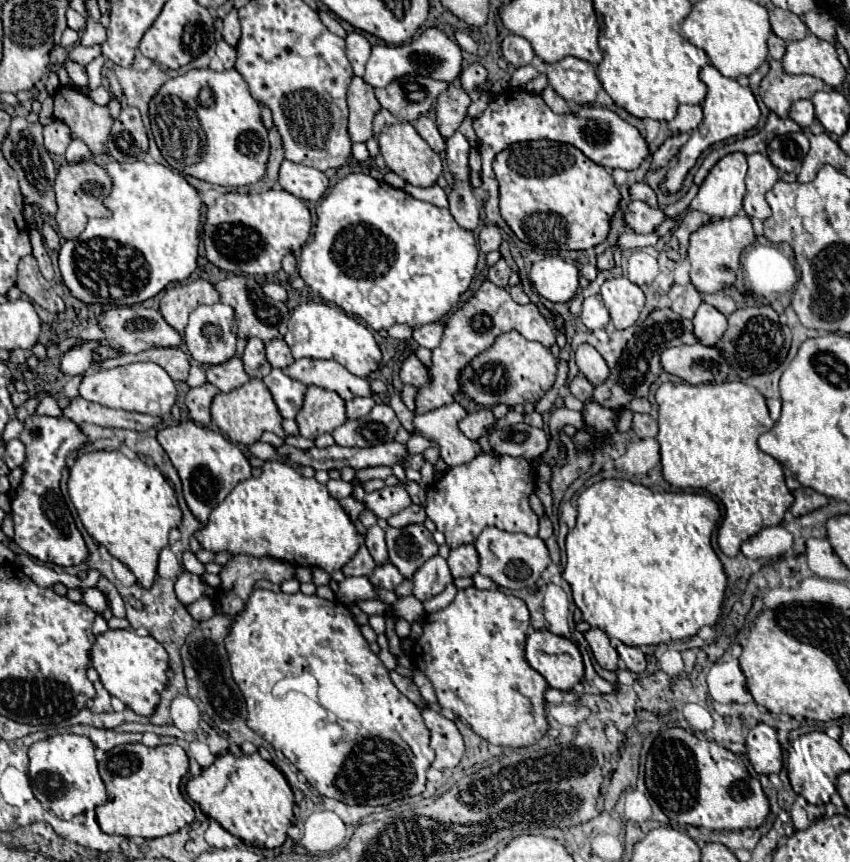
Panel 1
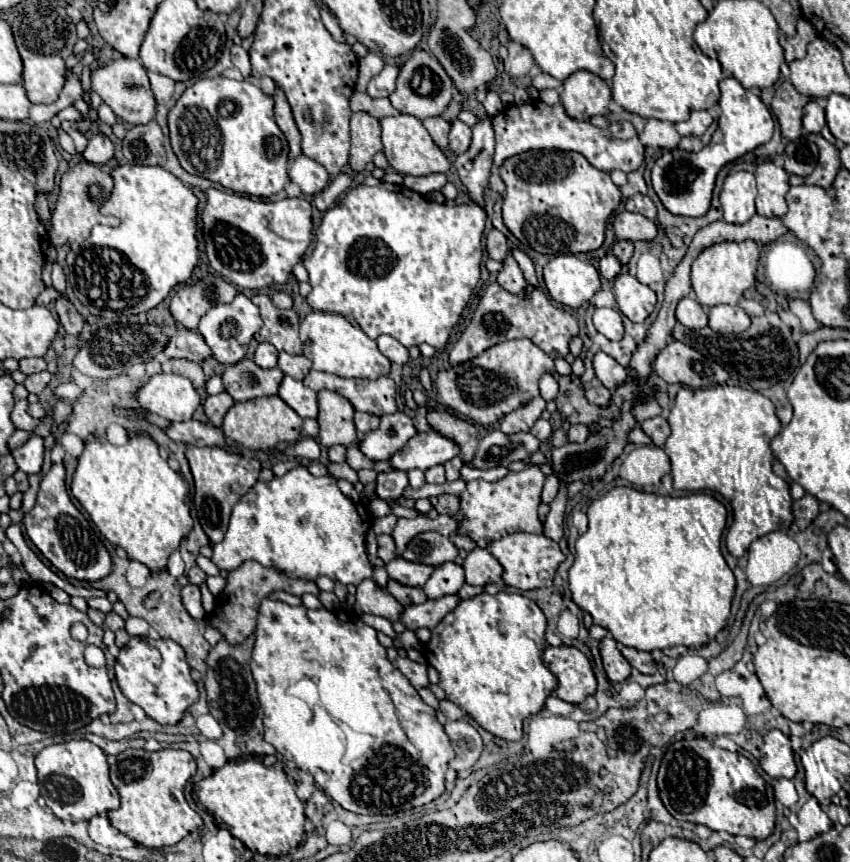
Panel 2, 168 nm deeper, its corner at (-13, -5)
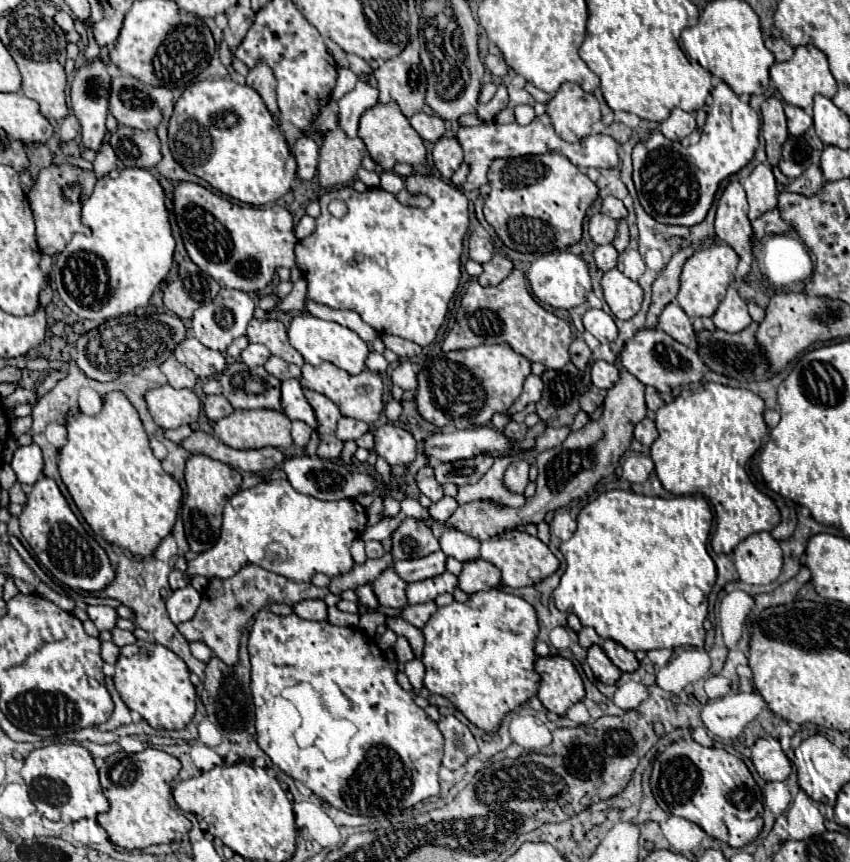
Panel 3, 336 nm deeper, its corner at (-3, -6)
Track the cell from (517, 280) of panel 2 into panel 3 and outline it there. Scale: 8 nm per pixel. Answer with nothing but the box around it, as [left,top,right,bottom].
[478,255,512,287]

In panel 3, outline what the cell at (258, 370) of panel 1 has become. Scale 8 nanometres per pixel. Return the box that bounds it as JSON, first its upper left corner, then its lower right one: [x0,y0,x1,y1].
[240,343,270,367]

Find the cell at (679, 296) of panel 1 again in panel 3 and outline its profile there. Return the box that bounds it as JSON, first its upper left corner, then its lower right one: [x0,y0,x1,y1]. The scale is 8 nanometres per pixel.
[658,301,696,345]

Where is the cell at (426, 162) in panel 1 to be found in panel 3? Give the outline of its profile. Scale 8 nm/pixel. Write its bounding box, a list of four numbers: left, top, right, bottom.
[358,103,426,171]

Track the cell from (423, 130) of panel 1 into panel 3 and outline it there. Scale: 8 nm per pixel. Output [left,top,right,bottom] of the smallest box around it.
[410,113,446,141]

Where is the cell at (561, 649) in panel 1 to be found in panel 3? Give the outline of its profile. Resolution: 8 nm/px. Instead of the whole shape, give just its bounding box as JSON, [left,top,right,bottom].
[536,657,584,715]

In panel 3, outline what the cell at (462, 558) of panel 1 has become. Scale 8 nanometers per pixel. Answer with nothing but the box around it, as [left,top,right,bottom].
[458,559,500,595]

